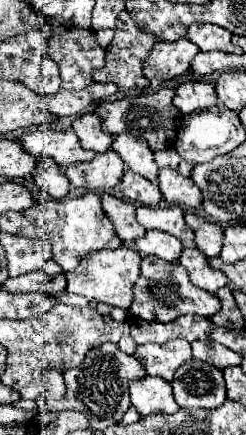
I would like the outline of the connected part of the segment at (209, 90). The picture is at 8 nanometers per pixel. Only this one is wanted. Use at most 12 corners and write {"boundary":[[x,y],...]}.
{"boundary":[[188,81],[176,89],[182,113],[208,109],[218,95],[208,81]]}

